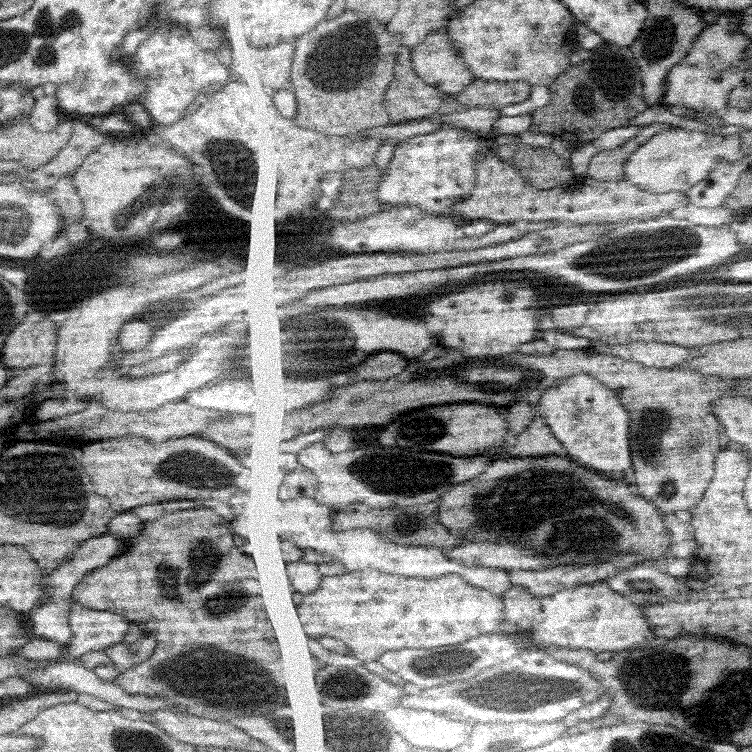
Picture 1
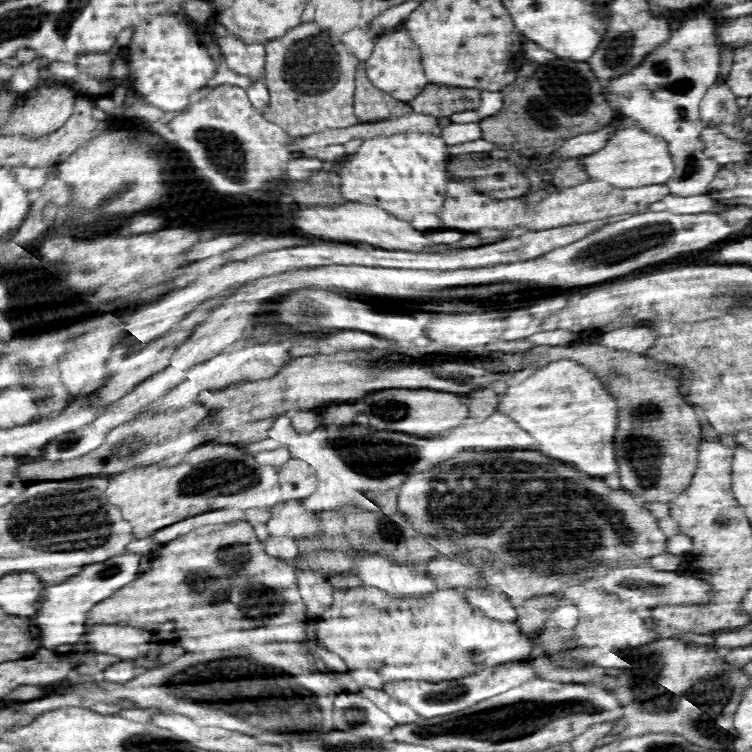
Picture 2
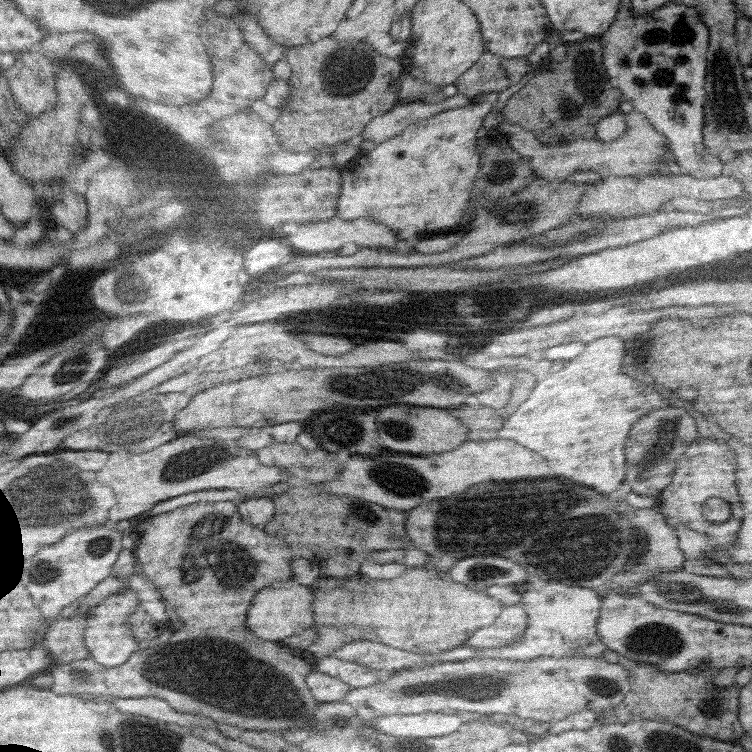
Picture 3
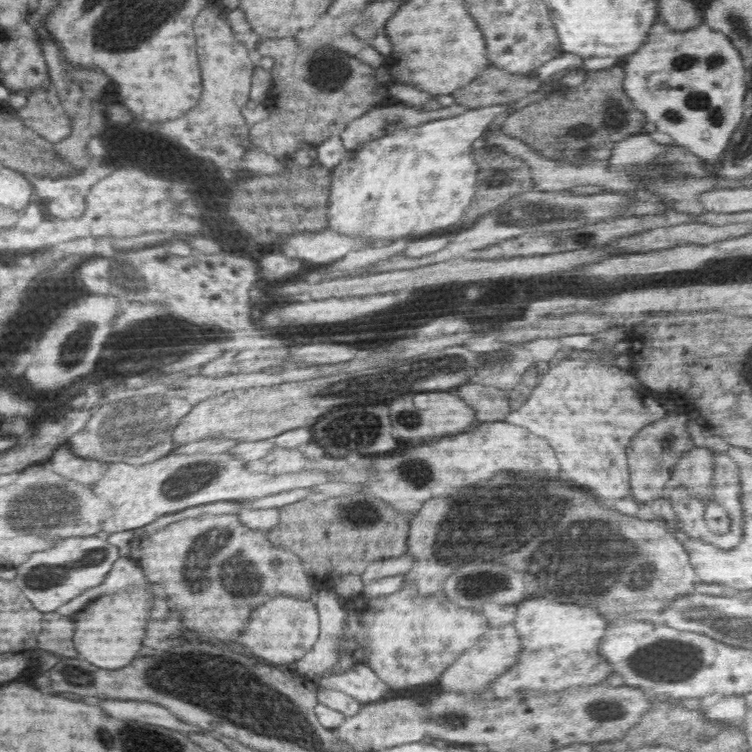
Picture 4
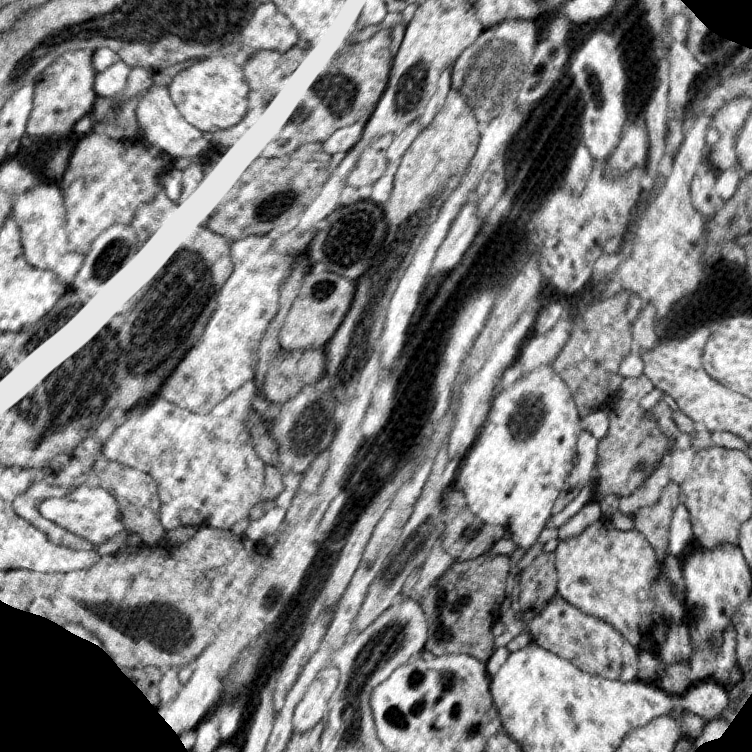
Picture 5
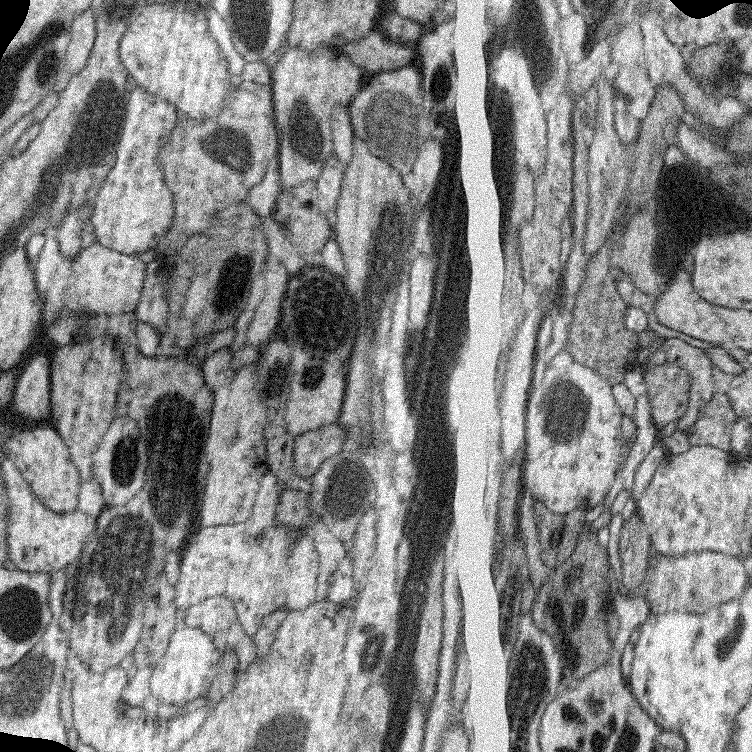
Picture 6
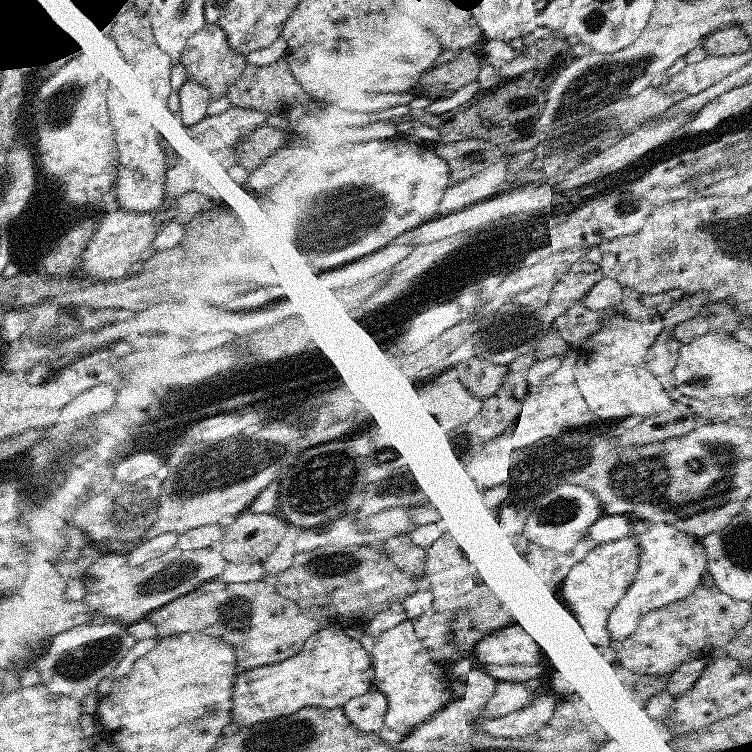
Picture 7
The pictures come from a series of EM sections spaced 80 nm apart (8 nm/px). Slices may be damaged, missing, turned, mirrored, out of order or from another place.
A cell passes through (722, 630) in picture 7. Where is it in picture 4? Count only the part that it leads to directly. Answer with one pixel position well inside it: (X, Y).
(523, 728)

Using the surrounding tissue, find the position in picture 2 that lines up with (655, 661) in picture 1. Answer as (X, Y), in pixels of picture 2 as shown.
(635, 655)

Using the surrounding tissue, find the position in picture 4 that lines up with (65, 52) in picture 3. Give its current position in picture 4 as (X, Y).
(82, 93)

